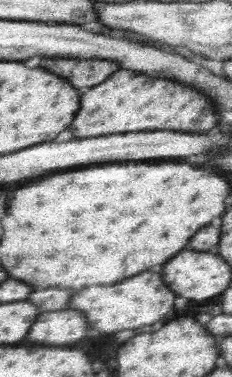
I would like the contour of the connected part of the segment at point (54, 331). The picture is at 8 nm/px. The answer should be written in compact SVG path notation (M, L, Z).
M81 311L43 313L29 331L29 341L41 345L73 345L87 335L87 317Z

